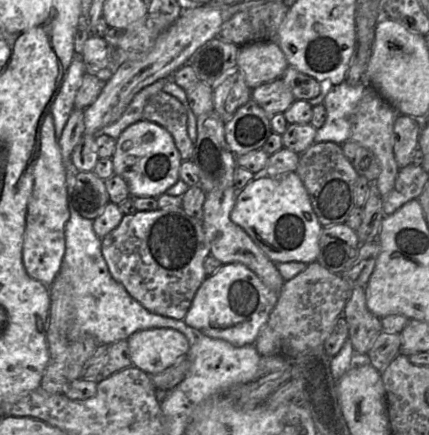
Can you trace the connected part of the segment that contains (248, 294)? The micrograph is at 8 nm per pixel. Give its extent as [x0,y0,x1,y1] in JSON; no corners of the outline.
[184,263,278,346]

